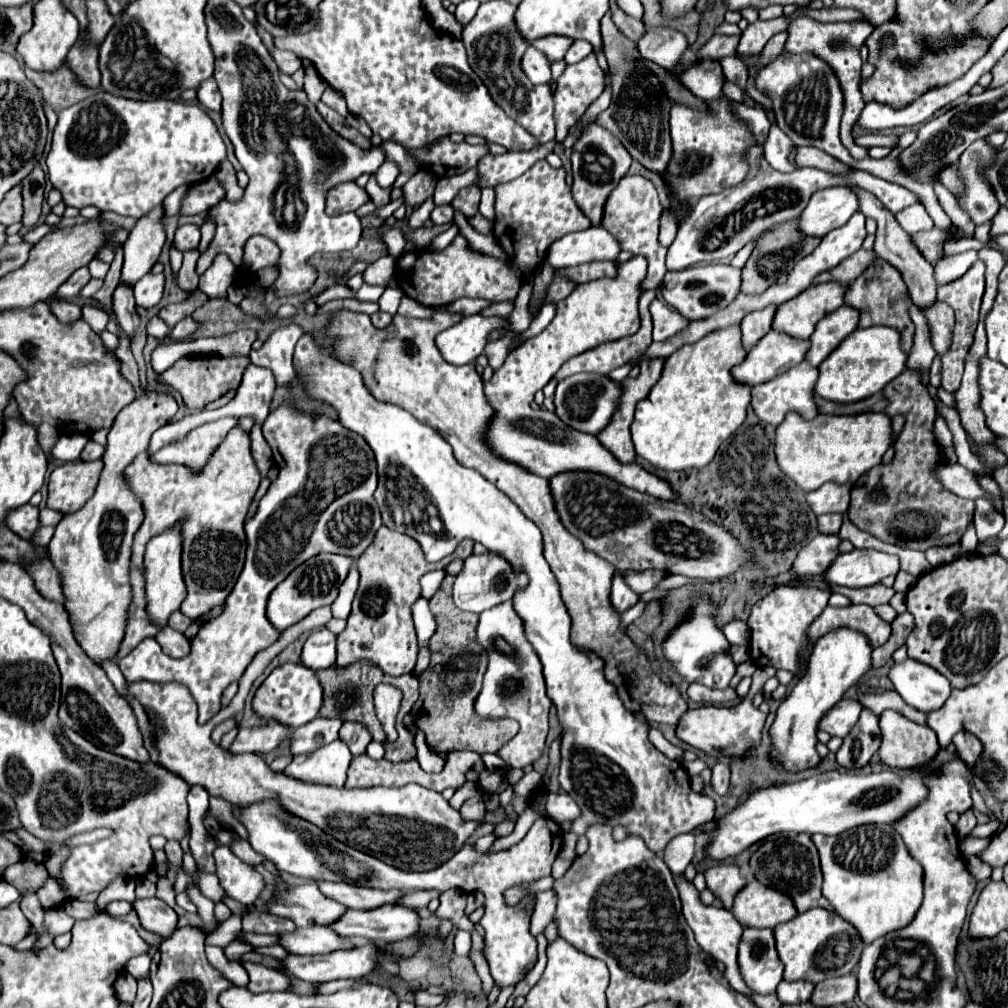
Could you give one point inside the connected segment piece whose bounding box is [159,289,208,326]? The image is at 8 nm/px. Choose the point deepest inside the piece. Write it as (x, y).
(172, 314)

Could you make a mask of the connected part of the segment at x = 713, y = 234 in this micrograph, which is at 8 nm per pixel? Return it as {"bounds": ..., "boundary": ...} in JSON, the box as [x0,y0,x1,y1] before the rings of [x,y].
{"bounds":[667,144,933,270],"boundary":[[[759,144],[751,148],[749,166],[751,170],[743,182],[739,182],[737,186],[725,188],[719,194],[703,196],[693,206],[693,210],[689,212],[689,218],[679,226],[677,238],[667,252],[667,270],[685,270],[699,262],[717,262],[731,254],[737,254],[747,242],[755,240],[759,234],[767,232],[771,226],[797,218],[803,212],[803,206],[807,206],[807,200],[815,192],[831,186],[855,186],[875,194],[887,210],[891,210],[893,214],[897,212],[895,220],[907,234],[929,230],[933,226],[933,220],[929,218],[927,210],[921,204],[915,204],[919,200],[913,192],[909,192],[903,186],[875,178],[863,170],[849,170],[843,176],[835,176],[823,170],[795,170],[791,174],[781,174],[767,164],[763,156],[763,146]]]}

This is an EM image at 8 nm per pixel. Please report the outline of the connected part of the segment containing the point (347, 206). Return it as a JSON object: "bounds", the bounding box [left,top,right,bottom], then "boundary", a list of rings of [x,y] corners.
{"bounds":[327,182,369,216],"boundary":[[[345,182],[339,188],[331,190],[327,196],[327,214],[337,216],[343,212],[355,212],[369,200],[367,192],[359,188],[355,182]]]}

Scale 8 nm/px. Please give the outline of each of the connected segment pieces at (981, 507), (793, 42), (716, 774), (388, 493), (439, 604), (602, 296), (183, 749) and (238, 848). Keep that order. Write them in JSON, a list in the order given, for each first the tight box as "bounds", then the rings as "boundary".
[{"bounds":[975,498,1005,540],"boundary":[[[979,498],[975,502],[975,530],[977,530],[977,538],[979,540],[987,540],[987,538],[993,538],[1001,532],[1005,520],[1001,518],[1001,514],[997,516],[995,510],[991,508],[991,504],[983,498]]]},{"bounds":[785,14,871,160],"boundary":[[[801,14],[791,22],[787,29],[788,38],[785,43],[785,50],[791,54],[815,54],[819,58],[823,58],[827,64],[833,66],[843,94],[845,94],[845,112],[843,112],[843,120],[840,122],[840,139],[843,145],[849,150],[851,156],[856,160],[862,160],[868,157],[867,149],[855,144],[851,128],[855,124],[855,120],[859,118],[861,110],[865,108],[865,100],[863,94],[859,92],[859,84],[861,84],[861,46],[865,42],[865,38],[871,34],[871,26],[867,22],[835,22],[835,24],[823,24]]]},{"bounds":[711,764,729,796],"boundary":[[[715,764],[713,768],[713,778],[711,778],[711,786],[717,794],[725,796],[727,794],[727,788],[729,788],[729,766],[727,764]]]},{"bounds":[293,336,715,854],"boundary":[[[301,336],[301,340],[297,342],[293,362],[297,372],[305,378],[305,390],[319,400],[329,402],[337,410],[339,422],[345,428],[361,434],[373,448],[379,470],[379,486],[375,490],[375,500],[379,504],[383,524],[387,528],[415,538],[421,544],[429,562],[439,562],[441,558],[451,554],[463,538],[471,538],[475,542],[481,542],[487,550],[505,556],[513,566],[523,568],[529,574],[529,586],[515,594],[513,608],[525,622],[527,640],[533,644],[535,652],[541,658],[547,682],[547,696],[557,706],[559,722],[563,722],[563,728],[567,730],[561,740],[563,760],[559,782],[561,788],[569,796],[573,796],[573,800],[581,808],[581,816],[573,822],[571,830],[583,836],[591,824],[623,826],[627,828],[627,836],[641,836],[645,844],[655,854],[659,854],[671,838],[685,832],[693,832],[697,826],[709,822],[715,816],[715,800],[711,800],[709,796],[695,794],[691,790],[689,774],[683,768],[683,764],[669,760],[649,742],[649,726],[639,722],[631,712],[625,710],[615,686],[611,686],[605,680],[603,660],[597,654],[591,654],[569,642],[571,616],[561,600],[559,584],[543,556],[539,528],[535,528],[535,524],[531,524],[531,520],[527,520],[519,512],[519,508],[515,508],[515,504],[511,504],[511,500],[507,500],[507,496],[499,492],[491,482],[487,482],[479,472],[461,466],[455,460],[451,446],[443,440],[443,436],[439,436],[439,432],[435,432],[427,424],[421,424],[403,408],[375,400],[369,388],[365,388],[363,376],[355,368],[329,358],[323,350],[315,346],[315,342],[309,336]]]},{"bounds":[411,576,519,754],"boundary":[[[447,576],[441,584],[441,590],[429,602],[431,612],[437,620],[437,632],[429,642],[431,666],[417,676],[421,682],[421,696],[411,712],[419,730],[423,730],[429,746],[441,752],[475,750],[479,754],[495,754],[519,732],[519,724],[511,718],[481,718],[473,710],[475,698],[481,692],[483,674],[487,670],[487,650],[477,642],[475,636],[479,614],[461,612],[459,608],[455,608],[451,598],[451,586],[453,576]]]},{"bounds":[485,256,675,500],"boundary":[[[633,256],[629,262],[617,266],[617,278],[601,278],[591,280],[587,284],[579,284],[567,298],[557,304],[555,318],[551,324],[535,338],[527,340],[519,348],[515,348],[505,364],[493,374],[493,378],[485,384],[485,396],[495,408],[495,418],[491,420],[491,428],[487,430],[487,442],[493,452],[509,462],[521,464],[525,470],[537,476],[557,476],[559,472],[583,470],[595,472],[607,478],[615,478],[619,484],[629,486],[633,490],[651,494],[661,500],[675,500],[675,492],[671,492],[671,484],[667,480],[647,472],[637,462],[623,464],[619,462],[603,444],[599,444],[597,436],[579,432],[563,424],[557,414],[547,410],[533,410],[531,402],[537,390],[553,378],[553,374],[567,362],[571,356],[579,356],[599,344],[619,340],[631,336],[639,330],[639,284],[647,276],[647,258]]]},{"bounds":[129,682,505,872],"boundary":[[[135,682],[135,684],[129,684],[129,694],[135,696],[143,704],[143,708],[149,708],[161,716],[161,726],[153,726],[155,742],[159,748],[159,758],[169,772],[183,776],[183,780],[187,780],[187,784],[203,786],[203,788],[207,788],[207,792],[211,796],[219,796],[219,798],[231,802],[233,806],[241,806],[241,808],[247,808],[251,804],[271,798],[277,804],[281,804],[281,808],[285,812],[315,824],[317,828],[321,828],[323,832],[333,836],[335,840],[339,840],[351,848],[359,848],[359,852],[367,852],[395,868],[417,870],[417,872],[433,870],[439,864],[447,862],[455,852],[459,852],[463,848],[465,840],[473,834],[473,830],[479,824],[485,824],[485,822],[497,824],[505,816],[505,810],[499,810],[499,812],[487,814],[483,822],[465,822],[459,816],[459,812],[453,810],[439,792],[427,790],[417,784],[407,784],[403,788],[379,788],[379,786],[377,788],[331,788],[331,786],[321,786],[321,784],[307,784],[307,782],[301,782],[283,772],[273,772],[265,764],[265,760],[257,754],[231,754],[231,752],[223,750],[219,744],[215,744],[211,740],[211,728],[215,728],[215,720],[211,720],[211,724],[205,724],[205,726],[197,724],[197,704],[195,704],[191,692],[187,690],[187,686],[177,684],[177,682],[163,682],[163,684]]]},{"bounds":[231,840,267,864],"boundary":[[[237,840],[237,842],[233,842],[231,844],[231,850],[235,852],[235,856],[239,856],[239,858],[243,858],[247,864],[263,864],[267,858],[263,858],[263,856],[259,856],[259,852],[255,852],[253,848],[251,848],[251,844],[249,842],[245,842],[245,840]]]}]

